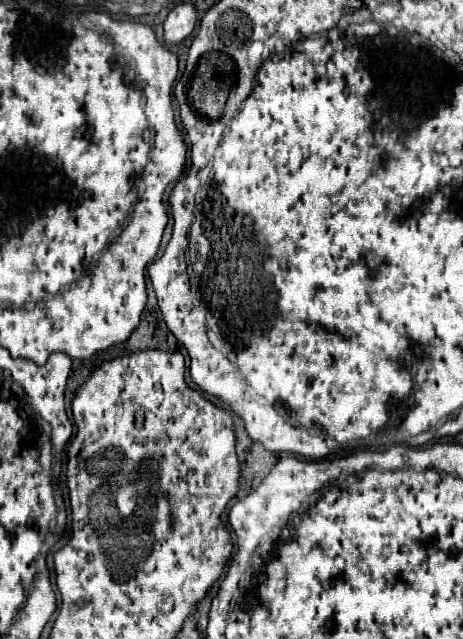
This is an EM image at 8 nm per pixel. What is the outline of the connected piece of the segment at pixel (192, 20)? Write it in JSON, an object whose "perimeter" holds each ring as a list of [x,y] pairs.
{"perimeter":[[[178,3],[164,21],[164,39],[168,43],[184,41],[196,25],[196,9],[192,3]]]}

